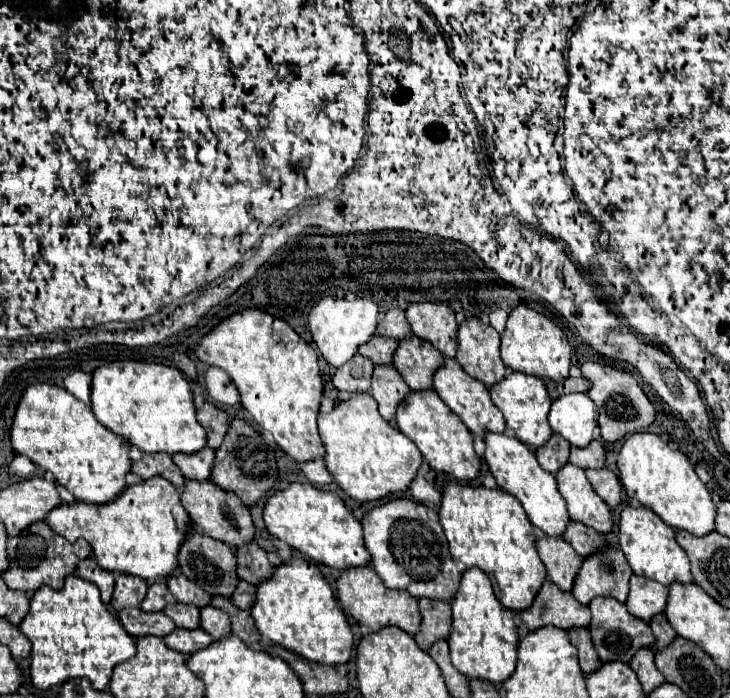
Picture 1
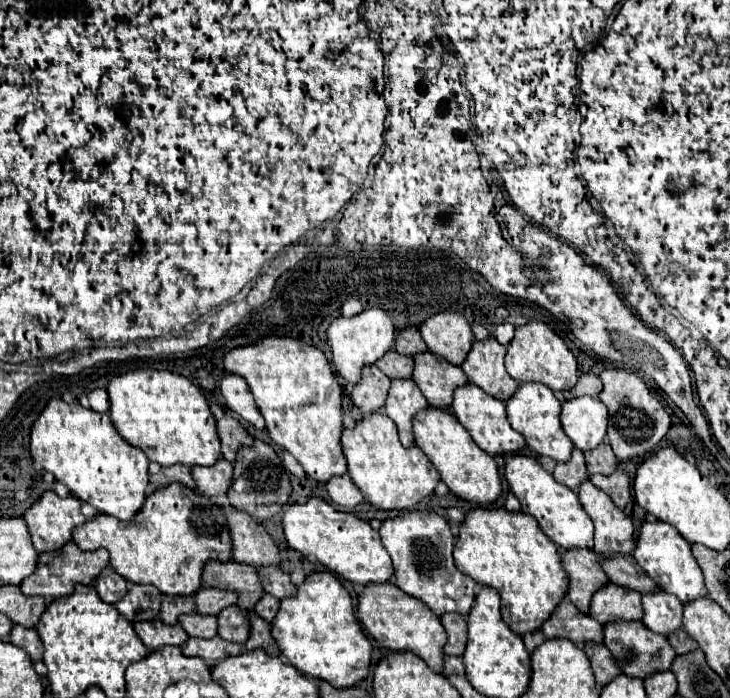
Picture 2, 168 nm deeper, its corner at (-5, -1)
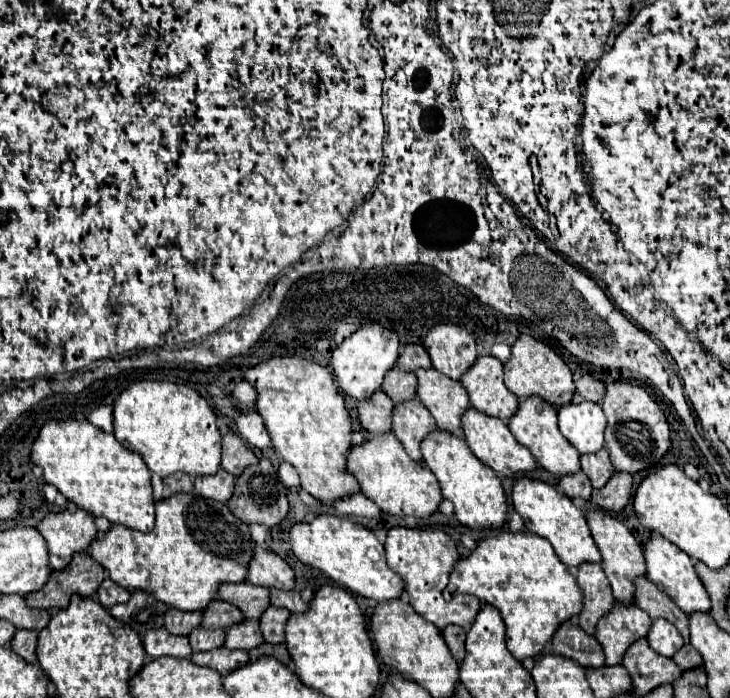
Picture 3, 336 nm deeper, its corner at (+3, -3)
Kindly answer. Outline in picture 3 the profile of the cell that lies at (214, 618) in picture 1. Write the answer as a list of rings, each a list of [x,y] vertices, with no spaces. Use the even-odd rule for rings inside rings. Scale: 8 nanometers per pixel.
[[[245,619],[243,623],[225,629],[225,633],[227,633],[227,639],[225,639],[227,649],[249,651],[249,649],[265,643],[265,639],[261,635],[261,629],[259,629],[259,619]]]

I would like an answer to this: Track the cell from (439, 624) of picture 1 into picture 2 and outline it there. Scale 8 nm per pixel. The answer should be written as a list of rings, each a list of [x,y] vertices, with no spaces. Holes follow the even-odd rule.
[[[443,613],[441,623],[447,631],[447,643],[445,643],[445,653],[447,655],[463,655],[465,645],[467,645],[467,623],[465,617],[459,613]]]

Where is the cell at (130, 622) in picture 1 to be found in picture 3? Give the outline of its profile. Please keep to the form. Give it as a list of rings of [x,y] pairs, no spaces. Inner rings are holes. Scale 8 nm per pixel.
[[[165,629],[159,631],[149,631],[143,637],[143,647],[151,659],[159,657],[191,657],[191,647],[187,637],[175,637],[169,635]]]

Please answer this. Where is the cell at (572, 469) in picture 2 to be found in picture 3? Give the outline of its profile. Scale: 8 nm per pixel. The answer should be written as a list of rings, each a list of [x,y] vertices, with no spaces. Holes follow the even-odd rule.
[[[581,471],[581,473],[575,473],[575,475],[561,477],[559,489],[561,489],[567,497],[577,499],[577,501],[579,501],[579,499],[589,501],[589,499],[591,499],[591,491],[593,491],[591,481],[589,481],[589,477],[587,477],[583,471]]]

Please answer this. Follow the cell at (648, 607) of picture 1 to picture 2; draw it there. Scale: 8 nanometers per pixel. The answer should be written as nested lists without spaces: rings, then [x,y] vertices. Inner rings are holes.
[[[657,591],[657,593],[643,593],[643,623],[661,635],[669,635],[681,627],[683,605],[671,593]]]

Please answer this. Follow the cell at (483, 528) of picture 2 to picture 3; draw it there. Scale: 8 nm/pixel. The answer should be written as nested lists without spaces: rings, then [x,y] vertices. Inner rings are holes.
[[[497,531],[479,541],[477,549],[455,565],[443,597],[449,601],[458,593],[475,595],[501,611],[507,625],[507,649],[517,661],[541,655],[559,625],[579,615],[583,607],[583,591],[575,577],[557,559],[553,547],[533,533]]]

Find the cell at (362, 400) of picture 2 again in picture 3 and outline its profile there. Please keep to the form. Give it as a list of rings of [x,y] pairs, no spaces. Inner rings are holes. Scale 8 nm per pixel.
[[[377,391],[371,401],[361,401],[357,407],[359,421],[369,433],[387,433],[391,431],[391,413],[395,403],[383,393]]]

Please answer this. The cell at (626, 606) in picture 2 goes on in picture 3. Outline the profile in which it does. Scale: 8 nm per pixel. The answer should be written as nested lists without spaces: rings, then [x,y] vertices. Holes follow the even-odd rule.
[[[615,601],[611,613],[607,613],[597,625],[597,641],[605,651],[607,665],[621,665],[621,655],[641,637],[647,637],[651,617],[635,605],[621,605]]]

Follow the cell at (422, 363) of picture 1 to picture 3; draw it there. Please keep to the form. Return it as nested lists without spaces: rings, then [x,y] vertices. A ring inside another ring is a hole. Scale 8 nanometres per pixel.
[[[417,369],[417,381],[417,397],[433,415],[437,427],[447,433],[459,433],[461,417],[471,407],[465,387],[437,369]]]

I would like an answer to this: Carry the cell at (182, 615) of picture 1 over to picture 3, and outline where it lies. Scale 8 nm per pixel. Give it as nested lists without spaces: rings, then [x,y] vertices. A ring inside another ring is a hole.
[[[203,627],[191,631],[189,635],[193,651],[211,651],[217,647],[223,647],[225,643],[225,631],[205,631]]]

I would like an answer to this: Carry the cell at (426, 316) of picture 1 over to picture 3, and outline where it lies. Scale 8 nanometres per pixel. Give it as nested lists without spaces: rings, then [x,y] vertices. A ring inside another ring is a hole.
[[[457,325],[433,327],[427,333],[423,347],[429,353],[433,367],[455,381],[459,381],[461,375],[477,361],[475,339]]]

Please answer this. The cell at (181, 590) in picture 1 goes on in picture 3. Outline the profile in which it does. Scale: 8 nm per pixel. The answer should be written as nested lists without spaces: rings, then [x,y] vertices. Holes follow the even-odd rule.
[[[213,601],[209,609],[203,611],[203,627],[205,629],[227,629],[245,621],[245,615],[227,601]]]

